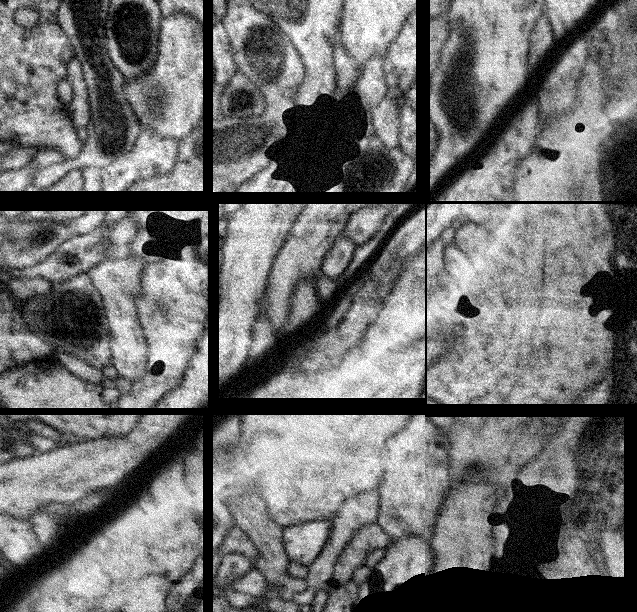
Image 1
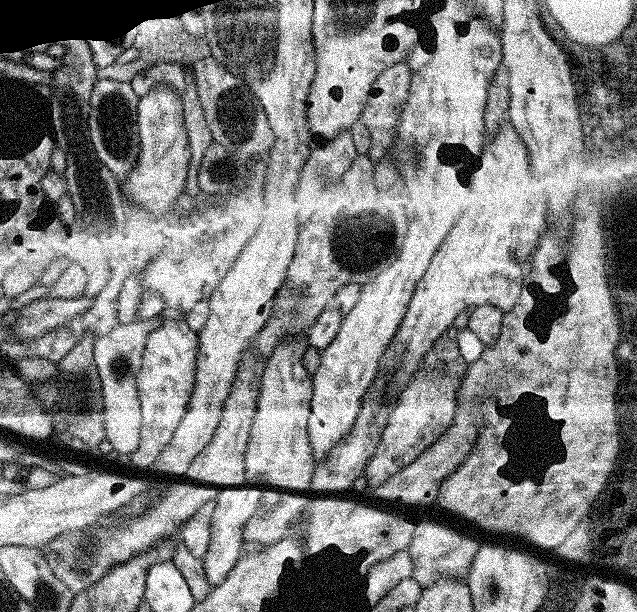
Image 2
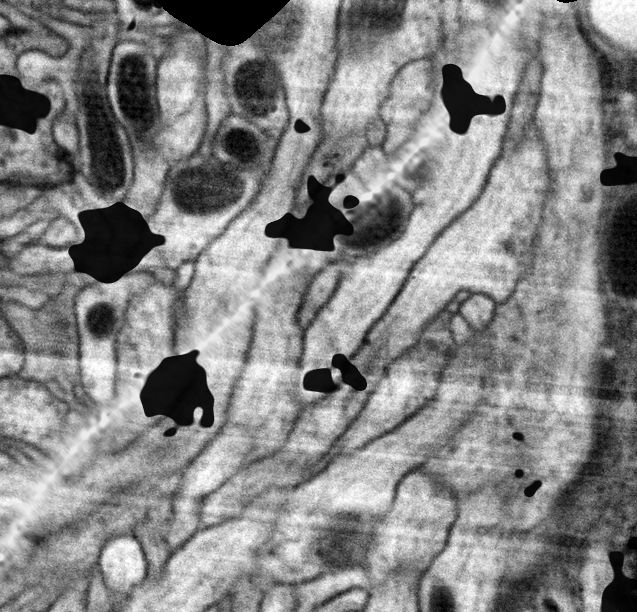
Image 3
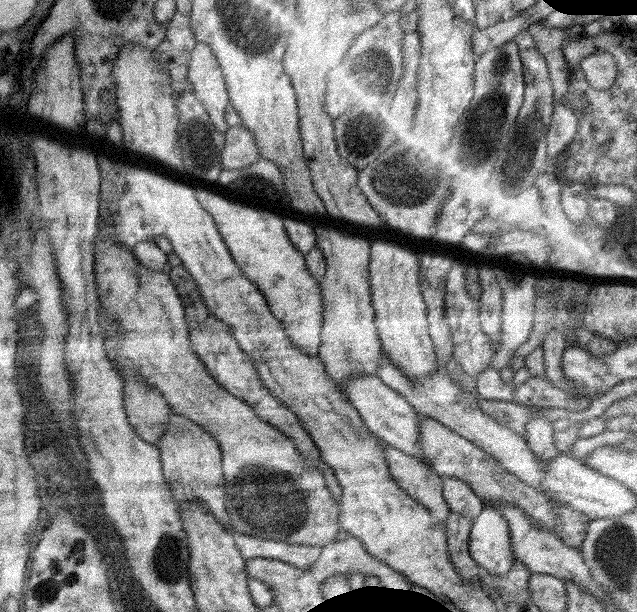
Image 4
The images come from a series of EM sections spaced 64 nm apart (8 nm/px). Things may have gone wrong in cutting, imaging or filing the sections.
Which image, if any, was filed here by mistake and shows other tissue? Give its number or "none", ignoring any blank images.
none

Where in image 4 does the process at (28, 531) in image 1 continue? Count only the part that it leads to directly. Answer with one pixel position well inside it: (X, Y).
(614, 547)

